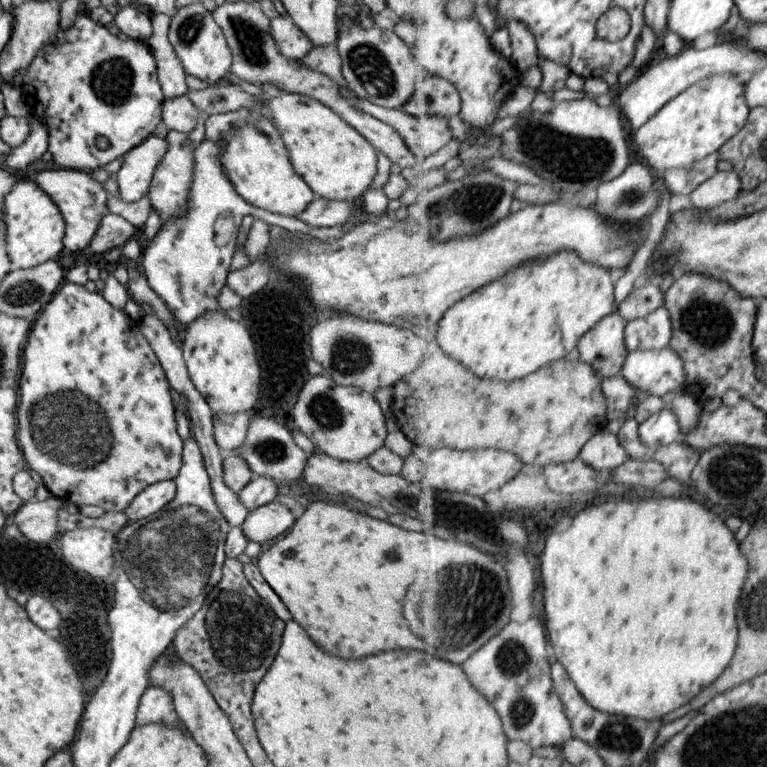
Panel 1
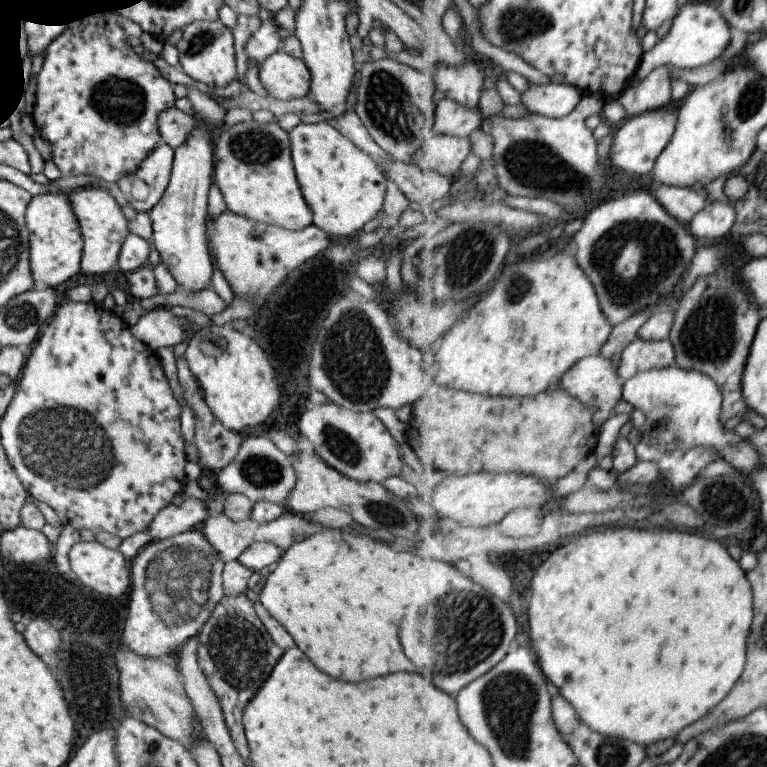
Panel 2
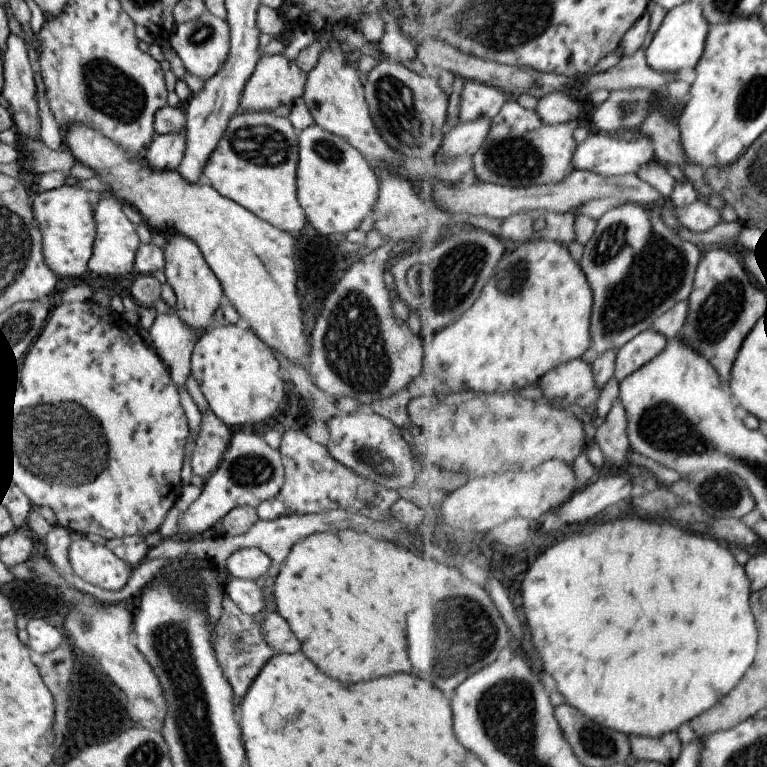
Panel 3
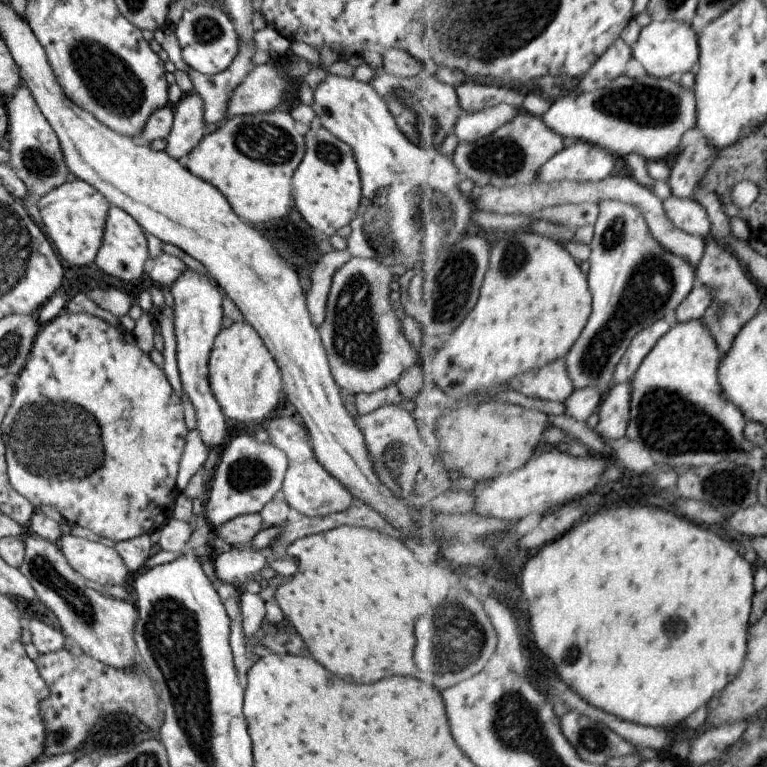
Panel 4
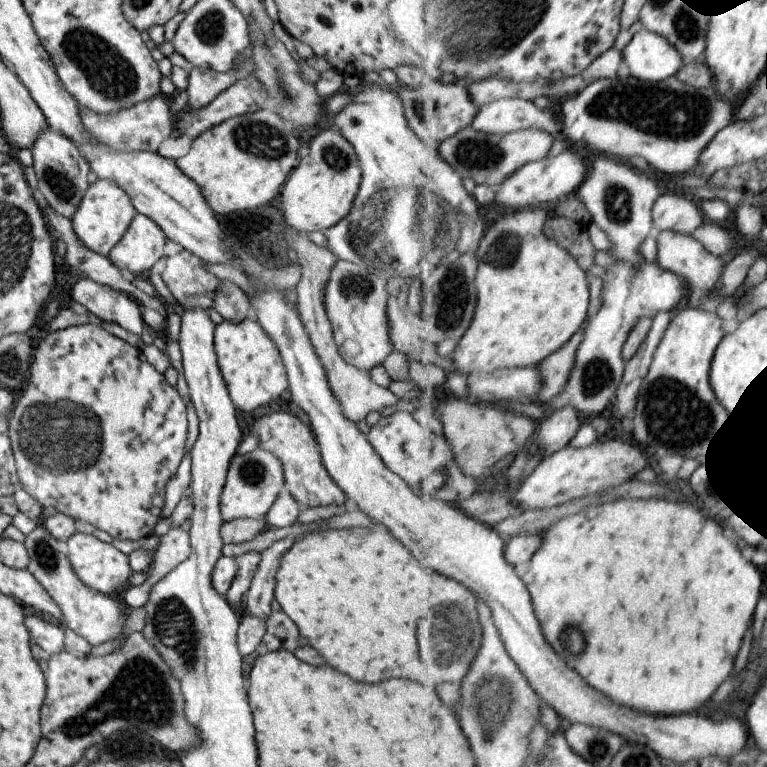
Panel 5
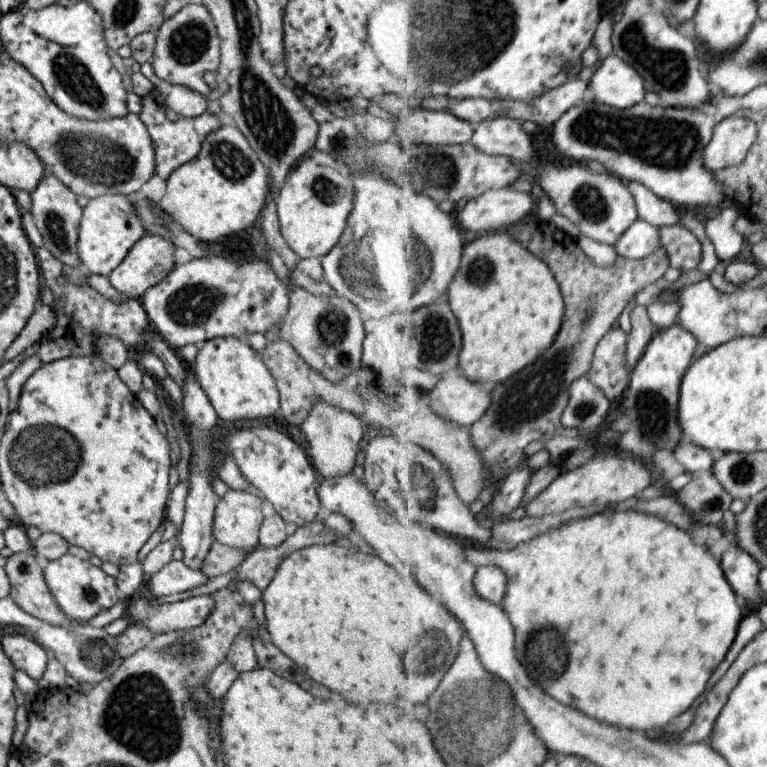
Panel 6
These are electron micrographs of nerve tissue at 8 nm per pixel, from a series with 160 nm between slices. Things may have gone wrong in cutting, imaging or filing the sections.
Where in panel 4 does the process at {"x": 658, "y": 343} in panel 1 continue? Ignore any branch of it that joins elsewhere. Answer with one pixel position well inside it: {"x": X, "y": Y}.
{"x": 626, "y": 370}

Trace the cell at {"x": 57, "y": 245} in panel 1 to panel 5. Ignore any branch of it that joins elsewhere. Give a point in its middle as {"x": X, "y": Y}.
{"x": 107, "y": 210}

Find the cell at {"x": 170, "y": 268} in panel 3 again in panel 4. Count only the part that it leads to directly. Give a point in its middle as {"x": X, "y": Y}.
{"x": 197, "y": 300}

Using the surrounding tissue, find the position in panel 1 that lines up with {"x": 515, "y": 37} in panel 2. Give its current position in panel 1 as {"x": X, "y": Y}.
{"x": 506, "y": 10}

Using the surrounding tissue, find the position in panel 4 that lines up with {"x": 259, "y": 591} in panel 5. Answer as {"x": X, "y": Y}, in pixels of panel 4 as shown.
{"x": 259, "y": 591}

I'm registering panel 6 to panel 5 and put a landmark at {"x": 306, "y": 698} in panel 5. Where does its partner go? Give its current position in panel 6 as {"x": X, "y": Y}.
{"x": 287, "y": 722}

